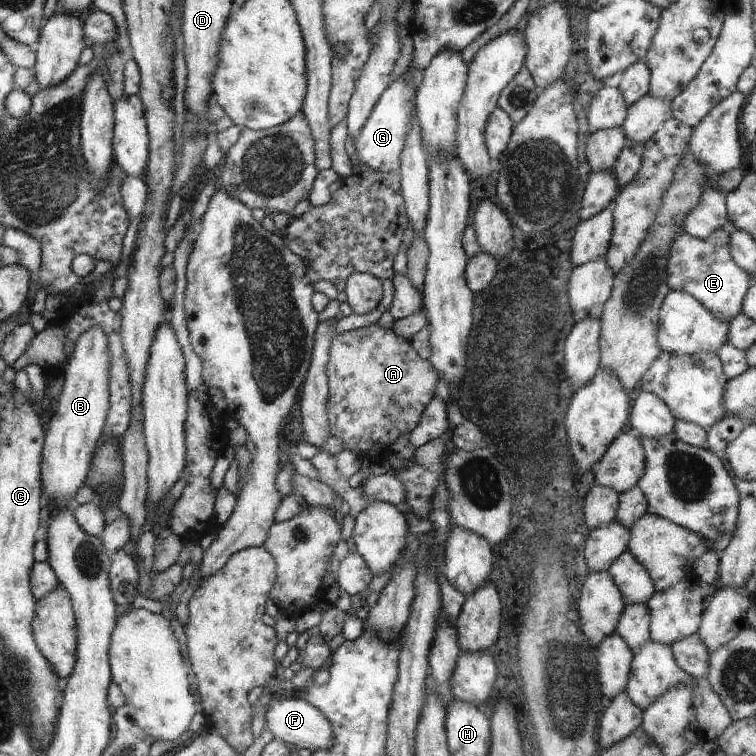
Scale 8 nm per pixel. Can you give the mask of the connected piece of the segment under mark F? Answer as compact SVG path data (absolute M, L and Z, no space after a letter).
M288 692L274 697L265 714L265 727L273 734L274 740L288 742L298 749L308 748L310 752L329 749L334 744L333 727L329 724L329 720L316 707Z

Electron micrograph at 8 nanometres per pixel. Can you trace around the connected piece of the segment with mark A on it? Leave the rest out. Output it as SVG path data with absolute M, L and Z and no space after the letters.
M377 323L336 335L325 369L331 435L340 437L345 449L360 451L362 455L377 446L378 453L387 452L390 458L392 443L420 422L424 409L435 396L439 378L432 363L420 358L410 341Z

